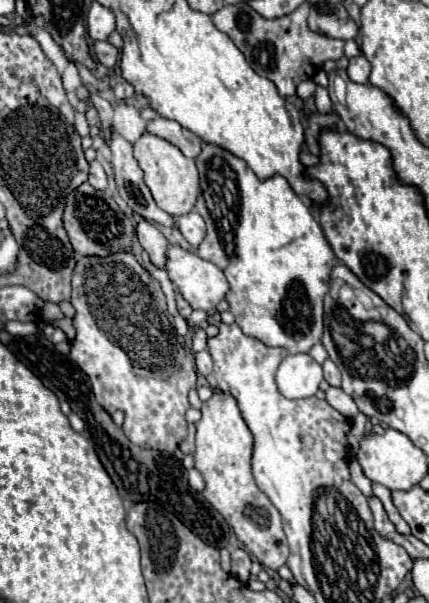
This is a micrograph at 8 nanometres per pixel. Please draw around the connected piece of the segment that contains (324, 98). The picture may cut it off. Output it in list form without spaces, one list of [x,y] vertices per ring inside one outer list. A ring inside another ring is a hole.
[[[318,87],[316,89],[316,107],[318,107],[318,113],[332,113],[334,111],[326,87]]]

